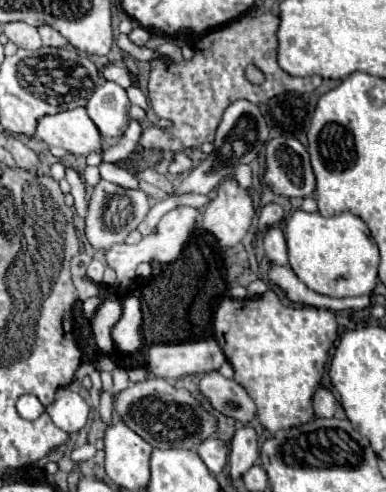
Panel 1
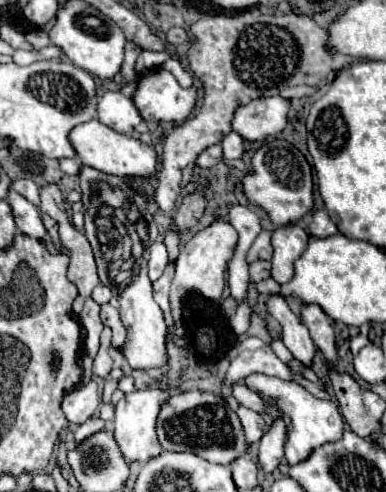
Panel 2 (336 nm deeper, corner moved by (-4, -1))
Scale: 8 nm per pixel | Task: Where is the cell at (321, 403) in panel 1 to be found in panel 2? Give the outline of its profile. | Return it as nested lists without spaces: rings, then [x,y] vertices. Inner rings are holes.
[[[304,304],[302,306],[302,322],[310,332],[310,338],[314,344],[322,350],[326,360],[330,364],[336,362],[336,346],[334,346],[334,330],[330,324],[330,318],[322,312],[320,306],[314,304]]]

